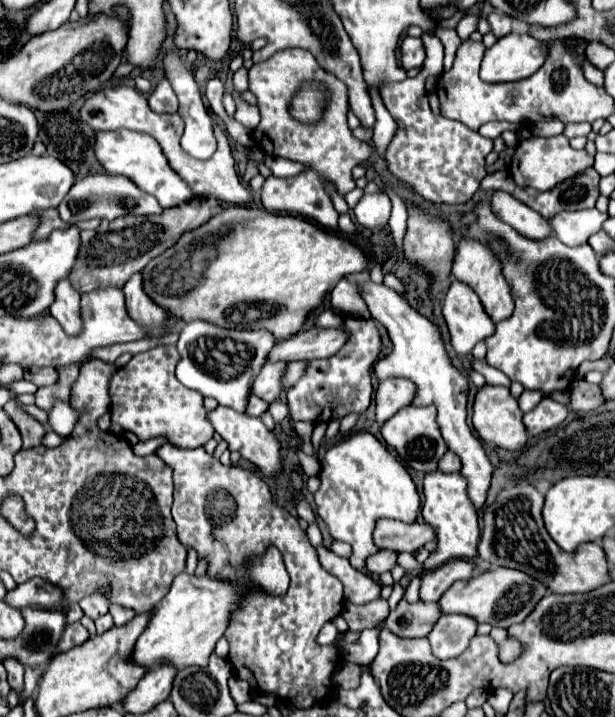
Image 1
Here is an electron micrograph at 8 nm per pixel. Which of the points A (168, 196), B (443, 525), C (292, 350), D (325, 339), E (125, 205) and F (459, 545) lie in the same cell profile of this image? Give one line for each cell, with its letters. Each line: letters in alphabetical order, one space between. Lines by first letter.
A
B F
C D
E

